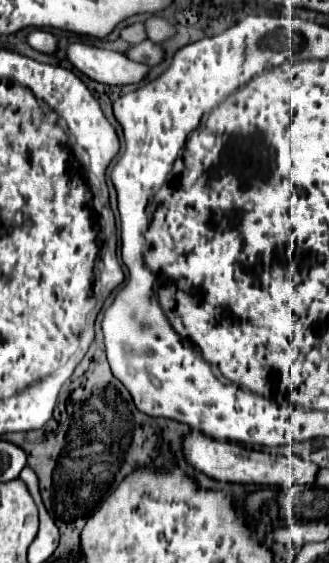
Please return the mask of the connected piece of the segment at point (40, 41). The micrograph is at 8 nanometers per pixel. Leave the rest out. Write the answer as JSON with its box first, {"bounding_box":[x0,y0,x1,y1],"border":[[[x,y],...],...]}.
{"bounding_box":[27,28,57,54],"border":[[[33,28],[29,34],[27,34],[27,44],[33,48],[33,50],[39,50],[39,52],[45,52],[45,54],[51,54],[55,52],[57,48],[57,38],[51,34],[51,32],[45,32],[41,28]]]}

